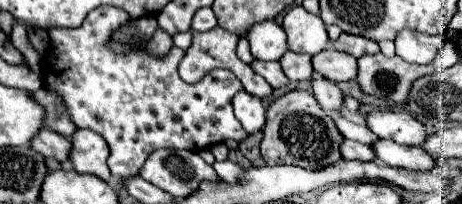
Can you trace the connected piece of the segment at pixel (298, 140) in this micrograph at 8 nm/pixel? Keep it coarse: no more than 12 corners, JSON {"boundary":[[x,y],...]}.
{"boundary":[[309,90],[267,108],[261,156],[309,170],[341,160],[343,136]]}

